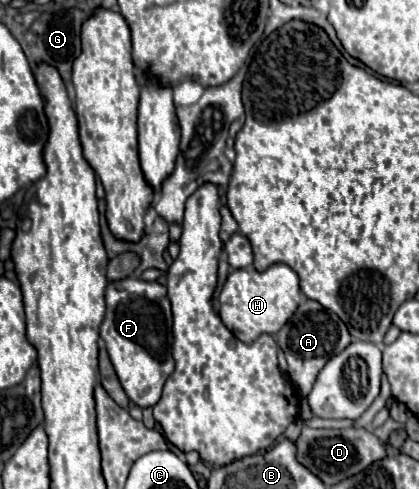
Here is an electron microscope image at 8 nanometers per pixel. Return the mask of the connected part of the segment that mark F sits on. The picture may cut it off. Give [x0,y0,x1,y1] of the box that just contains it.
[100,278,176,408]

